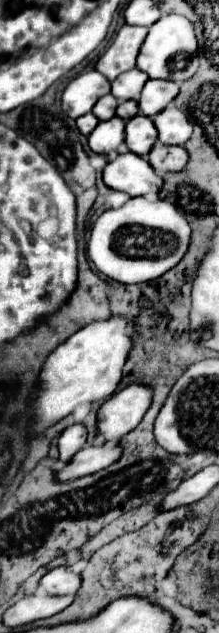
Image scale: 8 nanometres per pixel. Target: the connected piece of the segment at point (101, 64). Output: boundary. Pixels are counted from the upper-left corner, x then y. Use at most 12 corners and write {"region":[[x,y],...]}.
{"region":[[124,25],[96,71],[108,81],[136,65],[148,27]]}

